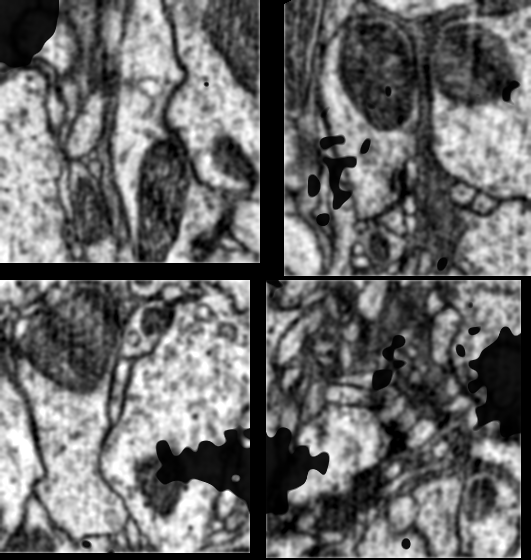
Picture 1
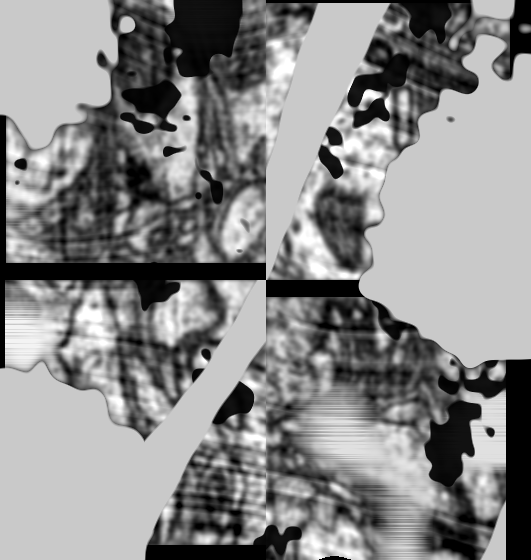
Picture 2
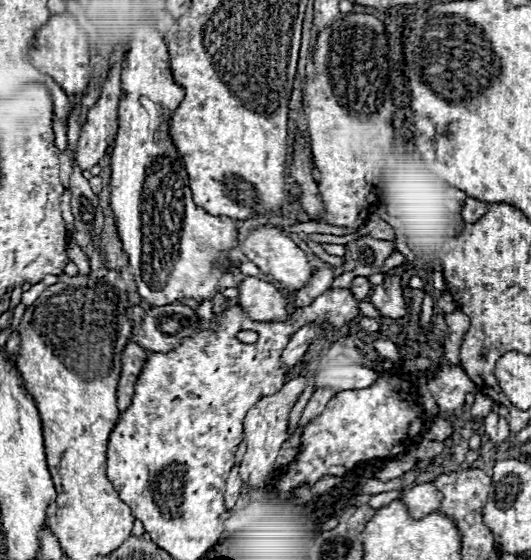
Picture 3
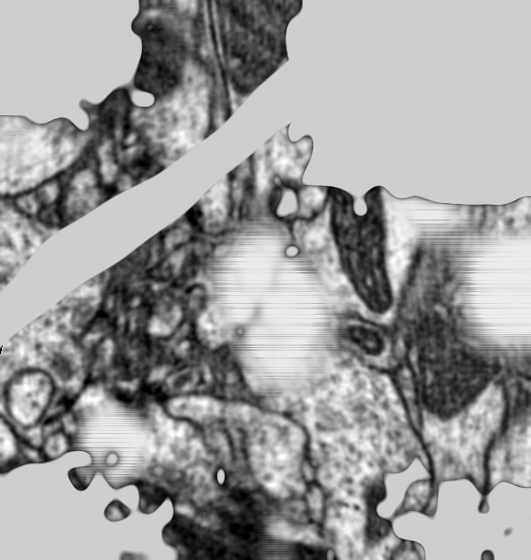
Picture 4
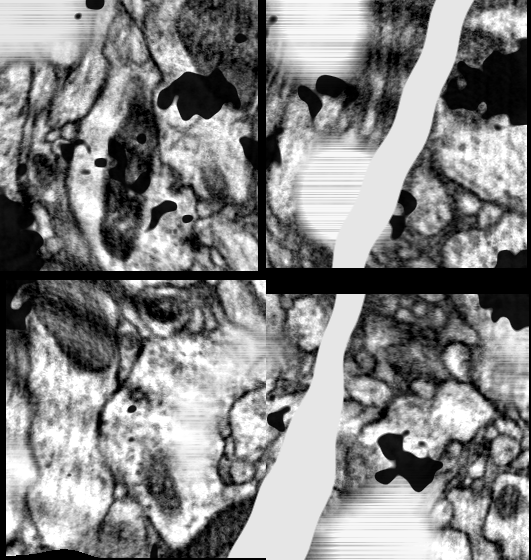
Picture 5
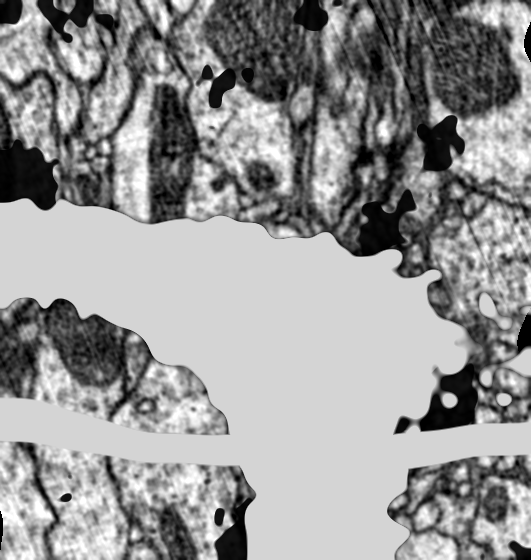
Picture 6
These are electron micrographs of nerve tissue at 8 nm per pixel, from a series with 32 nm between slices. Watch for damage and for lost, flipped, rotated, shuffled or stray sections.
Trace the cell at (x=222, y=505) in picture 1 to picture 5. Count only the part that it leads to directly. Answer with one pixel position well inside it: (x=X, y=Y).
(x=223, y=465)

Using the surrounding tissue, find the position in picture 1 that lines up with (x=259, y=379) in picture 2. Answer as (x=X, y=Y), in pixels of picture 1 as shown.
(x=28, y=78)

